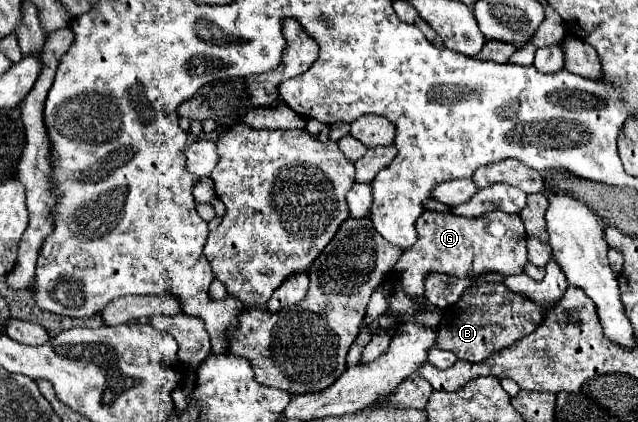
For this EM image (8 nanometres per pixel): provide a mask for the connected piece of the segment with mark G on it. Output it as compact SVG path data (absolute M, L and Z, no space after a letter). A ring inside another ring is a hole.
M424 211L416 223L418 241L396 263L402 289L408 297L424 299L424 281L432 273L450 277L480 277L484 273L520 275L528 261L526 231L520 215L492 211L482 217L458 217L452 213Z

